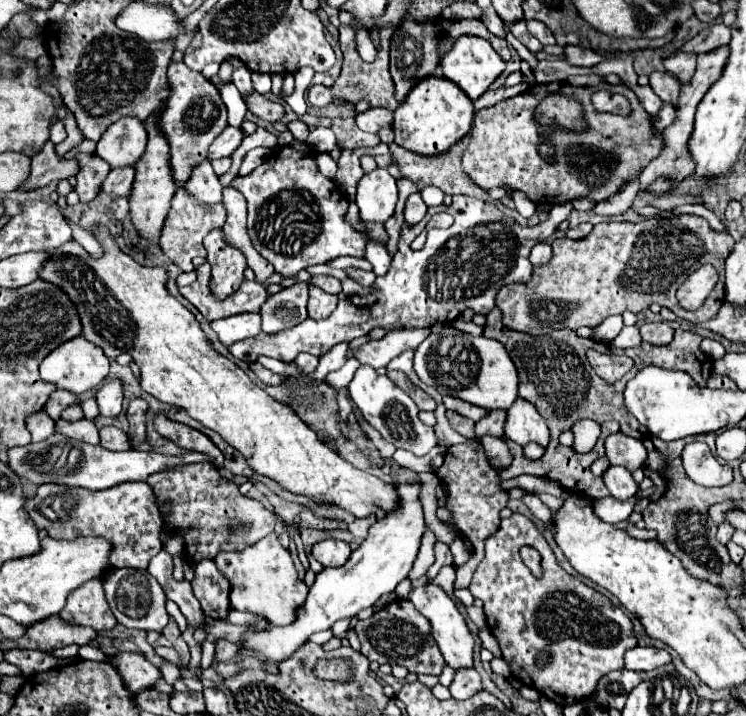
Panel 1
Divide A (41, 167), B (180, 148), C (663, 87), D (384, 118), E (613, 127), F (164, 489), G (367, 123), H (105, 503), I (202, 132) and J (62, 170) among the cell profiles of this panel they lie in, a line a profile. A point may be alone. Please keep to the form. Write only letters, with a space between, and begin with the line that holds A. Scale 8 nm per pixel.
A J
B I
C
D G
E
F
H

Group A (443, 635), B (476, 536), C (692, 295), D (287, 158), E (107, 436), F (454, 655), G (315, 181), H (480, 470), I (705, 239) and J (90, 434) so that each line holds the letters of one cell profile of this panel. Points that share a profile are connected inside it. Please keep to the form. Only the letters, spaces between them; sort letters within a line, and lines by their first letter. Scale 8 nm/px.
A F
B H
C
D G
E
I
J

